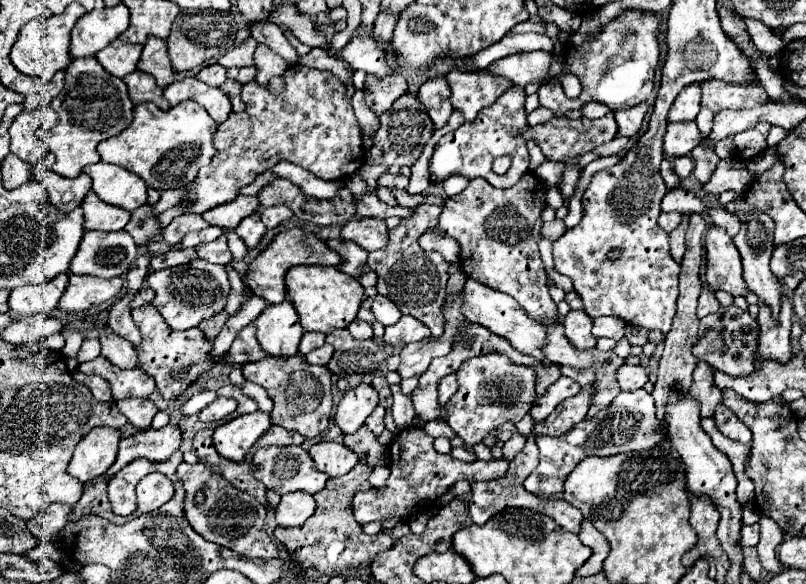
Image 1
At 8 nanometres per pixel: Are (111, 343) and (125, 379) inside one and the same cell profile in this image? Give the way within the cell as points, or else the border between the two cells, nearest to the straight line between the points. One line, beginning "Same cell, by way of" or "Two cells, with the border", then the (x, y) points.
Two cells, with the border (101, 355), (104, 358), (110, 360), (110, 362), (112, 362), (114, 366), (117, 366), (121, 369), (132, 369), (137, 367)

